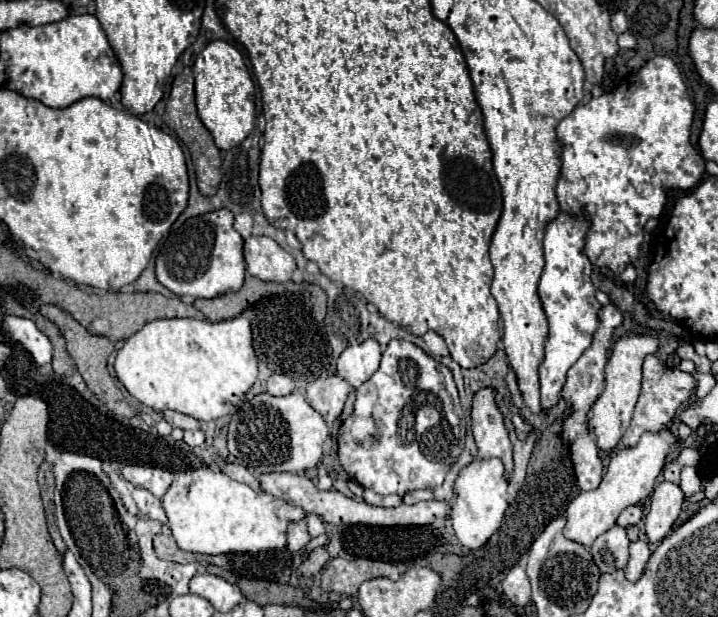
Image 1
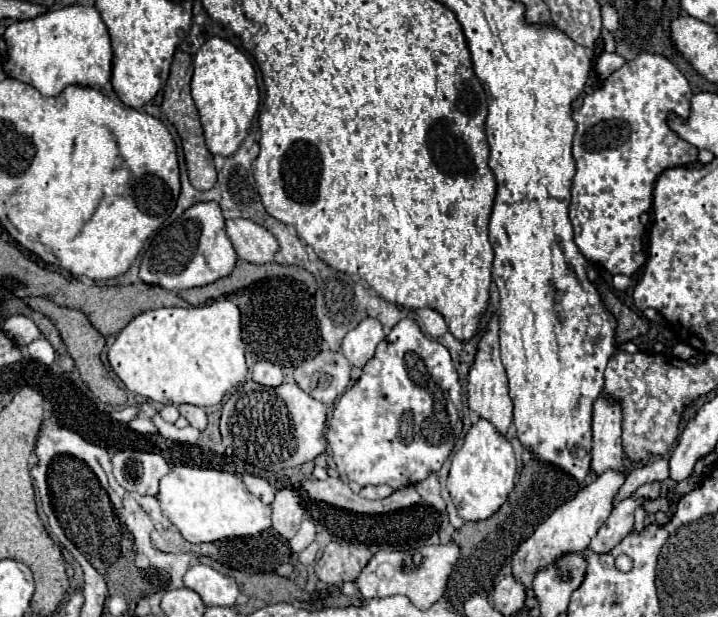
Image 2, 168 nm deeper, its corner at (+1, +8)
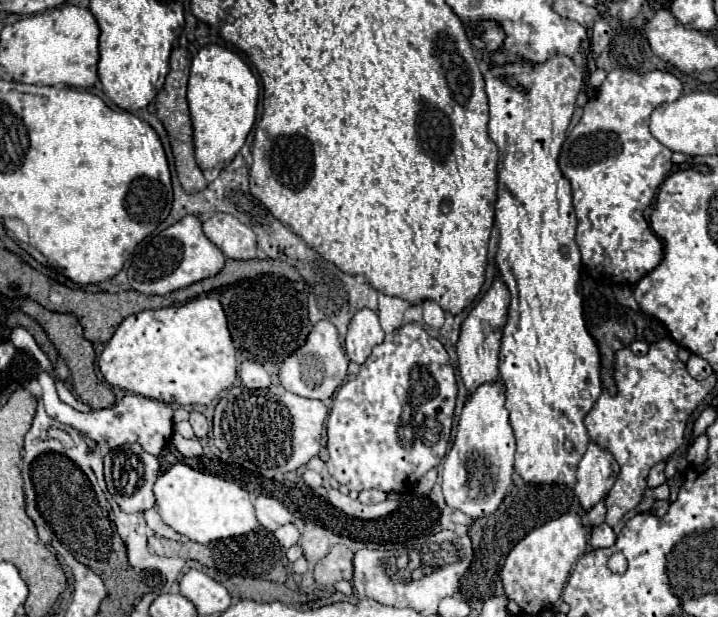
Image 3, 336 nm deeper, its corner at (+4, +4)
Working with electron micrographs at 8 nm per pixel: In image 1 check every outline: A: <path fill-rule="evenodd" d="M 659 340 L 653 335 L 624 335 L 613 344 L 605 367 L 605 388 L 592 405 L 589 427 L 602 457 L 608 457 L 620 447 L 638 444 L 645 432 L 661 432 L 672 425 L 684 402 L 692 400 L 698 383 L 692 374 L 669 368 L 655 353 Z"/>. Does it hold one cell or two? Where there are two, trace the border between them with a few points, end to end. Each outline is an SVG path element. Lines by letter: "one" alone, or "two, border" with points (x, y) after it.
A: two, border (654, 355), (649, 353), (643, 359), (639, 394), (631, 420), (620, 440), (620, 446)

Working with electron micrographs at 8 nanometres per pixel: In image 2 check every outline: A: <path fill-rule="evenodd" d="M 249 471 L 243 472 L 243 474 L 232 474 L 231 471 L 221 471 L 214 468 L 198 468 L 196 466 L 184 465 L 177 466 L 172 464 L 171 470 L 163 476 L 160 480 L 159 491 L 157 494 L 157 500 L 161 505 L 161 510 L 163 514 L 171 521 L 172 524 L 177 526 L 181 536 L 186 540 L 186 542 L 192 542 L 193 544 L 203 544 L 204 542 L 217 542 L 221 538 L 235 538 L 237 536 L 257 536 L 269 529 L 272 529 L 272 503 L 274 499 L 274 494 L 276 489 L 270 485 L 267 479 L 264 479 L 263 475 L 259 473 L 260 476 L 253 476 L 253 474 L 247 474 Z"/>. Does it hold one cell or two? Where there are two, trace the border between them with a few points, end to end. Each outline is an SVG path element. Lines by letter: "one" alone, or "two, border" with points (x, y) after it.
A: two, border (241, 474), (240, 476), (245, 486), (265, 503), (271, 505)

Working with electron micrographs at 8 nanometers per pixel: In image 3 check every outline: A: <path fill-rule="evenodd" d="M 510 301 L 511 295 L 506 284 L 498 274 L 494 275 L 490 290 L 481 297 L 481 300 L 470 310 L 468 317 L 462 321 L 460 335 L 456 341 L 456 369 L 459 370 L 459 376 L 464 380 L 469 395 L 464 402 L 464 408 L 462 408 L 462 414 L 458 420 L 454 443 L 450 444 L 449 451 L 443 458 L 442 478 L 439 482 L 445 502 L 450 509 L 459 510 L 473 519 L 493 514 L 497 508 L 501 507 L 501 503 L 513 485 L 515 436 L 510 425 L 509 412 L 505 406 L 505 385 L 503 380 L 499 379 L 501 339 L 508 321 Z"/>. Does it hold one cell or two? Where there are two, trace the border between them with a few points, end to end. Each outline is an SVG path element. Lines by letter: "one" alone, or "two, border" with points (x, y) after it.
A: two, border (498, 379), (486, 381), (478, 385), (469, 394)

